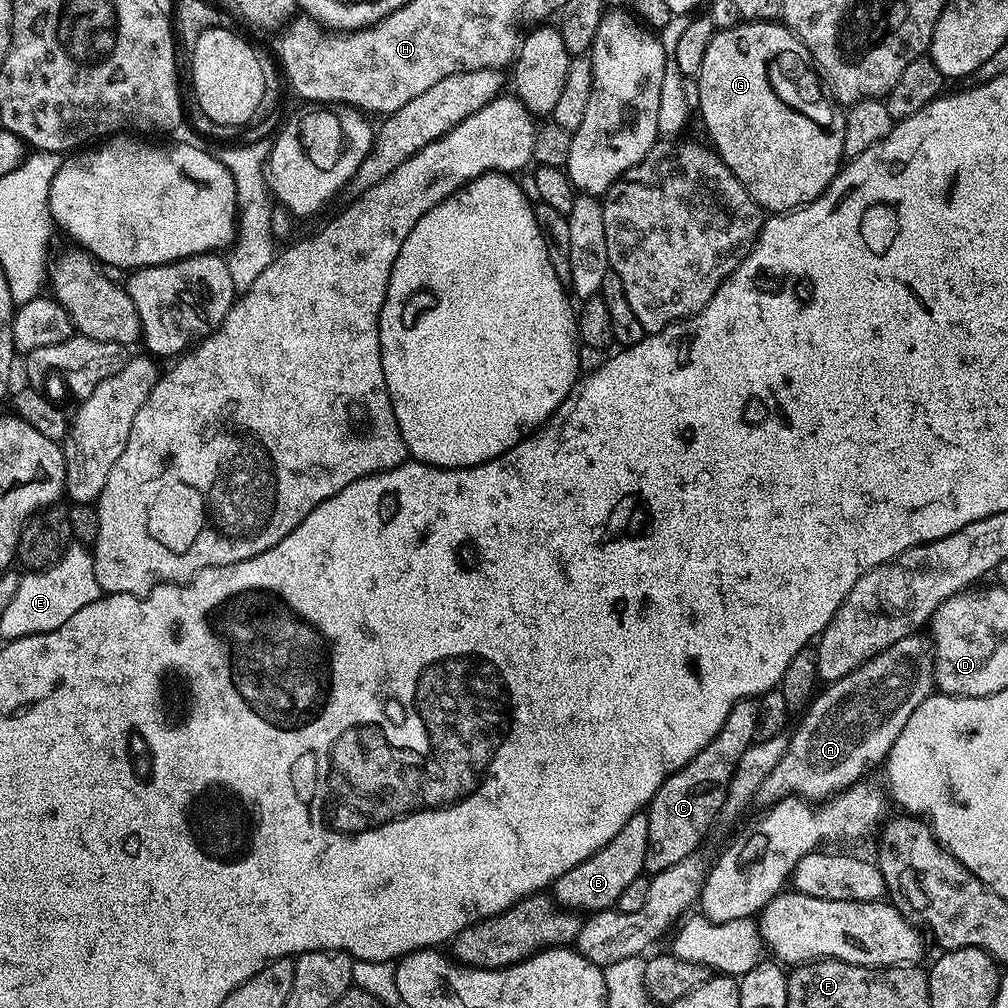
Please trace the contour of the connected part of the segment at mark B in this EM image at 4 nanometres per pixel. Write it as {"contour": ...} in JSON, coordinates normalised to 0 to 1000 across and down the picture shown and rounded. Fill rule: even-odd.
{"contour":[[[642,809],[627,810],[625,815],[621,815],[621,819],[617,819],[617,823],[613,823],[613,827],[609,827],[609,831],[601,835],[601,839],[597,839],[597,843],[593,843],[573,859],[562,863],[562,867],[558,867],[546,878],[546,885],[552,897],[560,903],[570,903],[575,907],[610,902],[617,883],[621,883],[621,878],[629,875],[629,871],[639,865],[644,827]]]}

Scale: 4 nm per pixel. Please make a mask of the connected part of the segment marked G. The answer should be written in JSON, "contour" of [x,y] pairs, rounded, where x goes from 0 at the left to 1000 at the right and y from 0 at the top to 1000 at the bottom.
{"contour":[[[735,22],[730,28],[711,31],[700,46],[700,59],[689,83],[705,146],[759,211],[798,206],[812,197],[833,171],[838,158],[837,111],[819,94],[815,76],[798,43],[777,23]]]}

